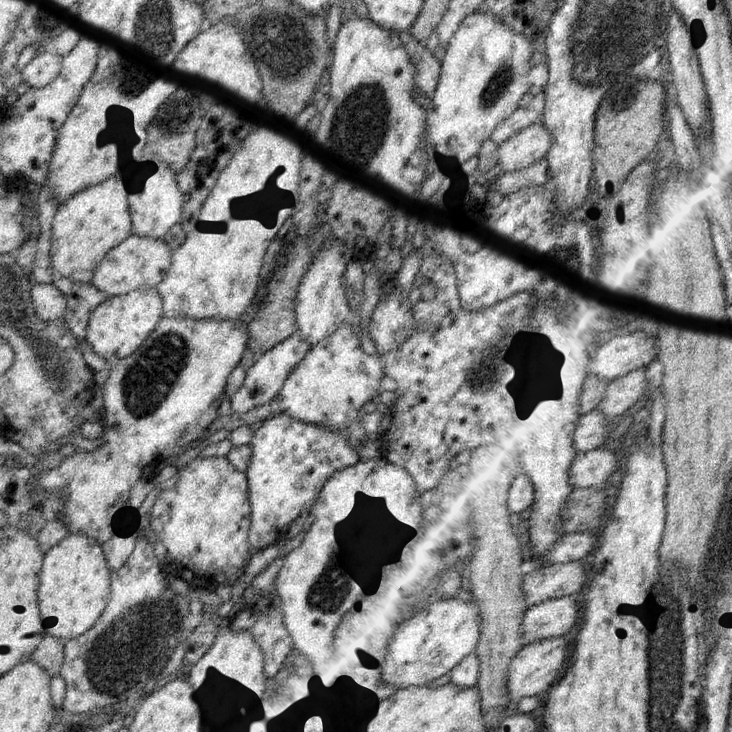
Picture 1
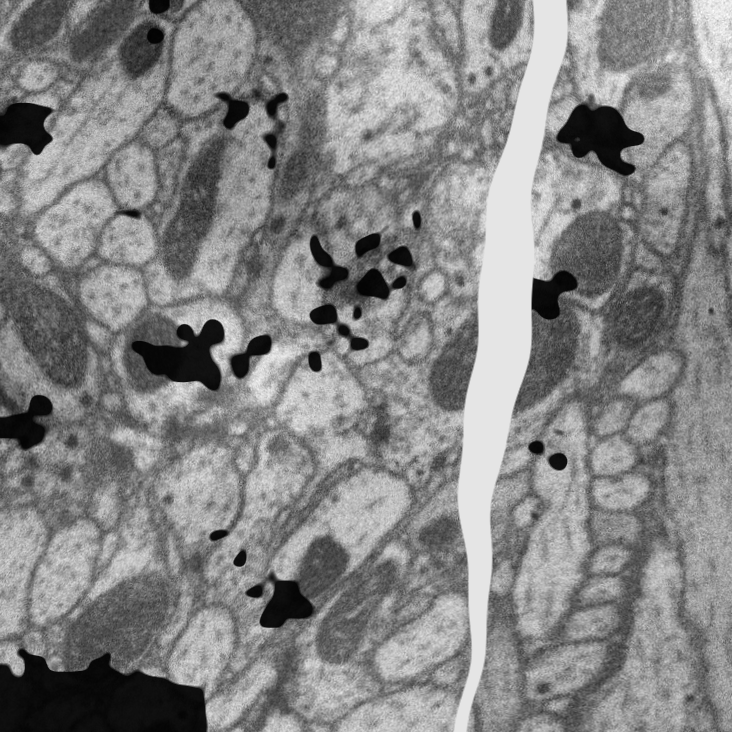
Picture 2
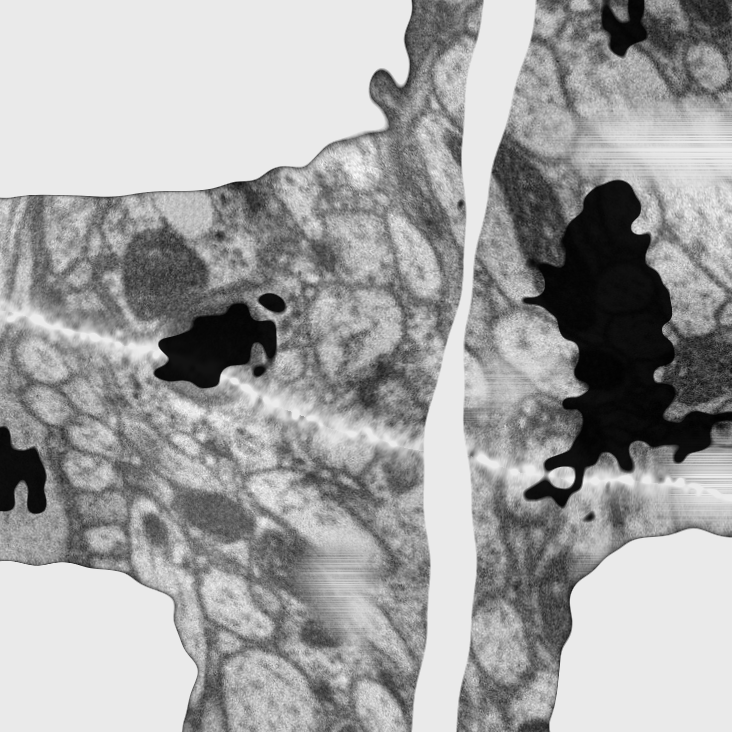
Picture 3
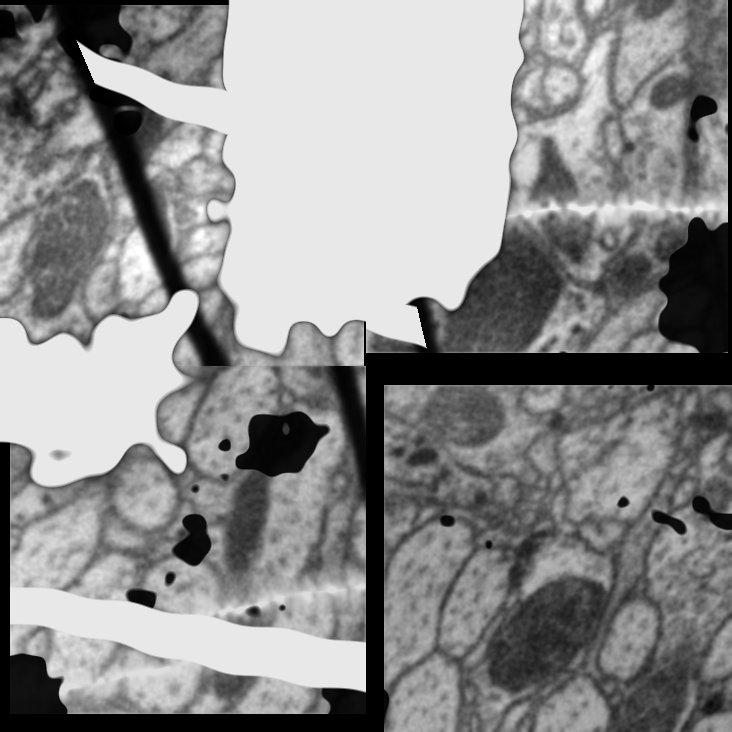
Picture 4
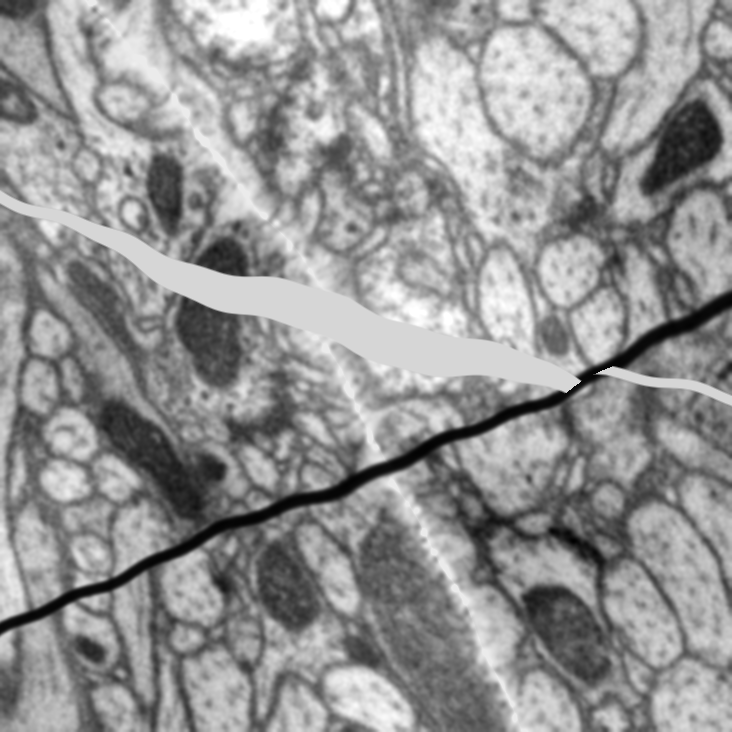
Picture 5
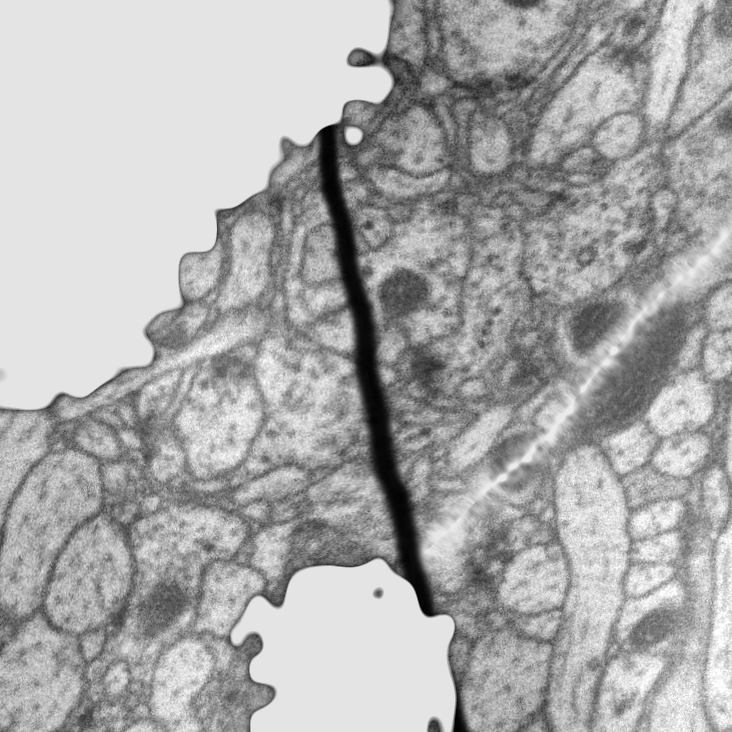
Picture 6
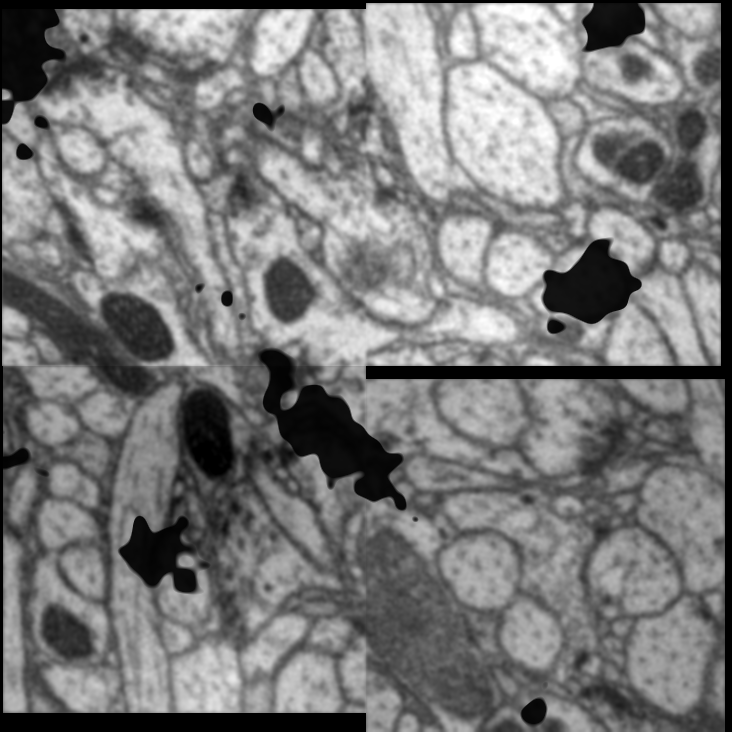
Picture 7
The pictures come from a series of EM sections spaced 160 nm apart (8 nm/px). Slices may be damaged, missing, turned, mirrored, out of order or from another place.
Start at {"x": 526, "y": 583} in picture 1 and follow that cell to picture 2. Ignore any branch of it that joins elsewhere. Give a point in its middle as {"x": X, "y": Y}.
{"x": 606, "y": 590}

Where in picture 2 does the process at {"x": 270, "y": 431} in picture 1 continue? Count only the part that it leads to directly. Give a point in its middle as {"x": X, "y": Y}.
{"x": 284, "y": 468}

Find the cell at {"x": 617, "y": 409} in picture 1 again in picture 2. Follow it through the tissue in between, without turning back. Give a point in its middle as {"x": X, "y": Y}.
{"x": 651, "y": 419}

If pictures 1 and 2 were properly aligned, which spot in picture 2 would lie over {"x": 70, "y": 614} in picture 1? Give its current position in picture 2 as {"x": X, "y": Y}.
{"x": 53, "y": 604}

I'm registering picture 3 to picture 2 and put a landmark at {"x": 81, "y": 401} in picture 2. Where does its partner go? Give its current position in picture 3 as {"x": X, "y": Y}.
{"x": 685, "y": 406}

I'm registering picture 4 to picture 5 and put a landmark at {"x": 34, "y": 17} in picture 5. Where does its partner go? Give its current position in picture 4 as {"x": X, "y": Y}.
{"x": 648, "y": 2}

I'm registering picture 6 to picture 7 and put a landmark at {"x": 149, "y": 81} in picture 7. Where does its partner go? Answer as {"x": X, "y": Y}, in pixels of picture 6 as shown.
{"x": 551, "y": 81}

